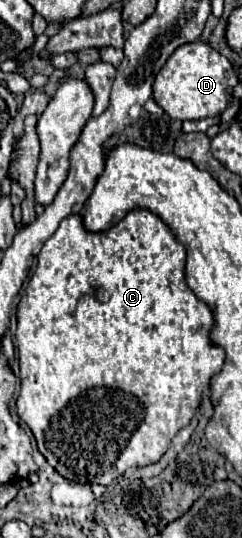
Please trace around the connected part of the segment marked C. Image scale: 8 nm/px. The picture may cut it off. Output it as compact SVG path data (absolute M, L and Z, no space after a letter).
M146 209L130 211L124 217L124 225L116 225L110 231L92 233L84 229L82 215L68 215L56 229L56 233L44 243L38 253L38 267L24 295L18 303L18 329L16 329L16 345L20 353L20 397L18 397L18 415L32 429L38 449L46 457L46 461L66 479L76 483L100 483L110 485L120 473L128 467L142 467L156 463L168 449L170 439L190 423L198 405L202 387L210 383L210 377L220 373L224 365L224 349L210 345L210 329L212 329L212 313L206 303L198 301L198 297L188 289L184 281L184 265L186 265L186 249L174 239L172 231L162 223L162 219Z

